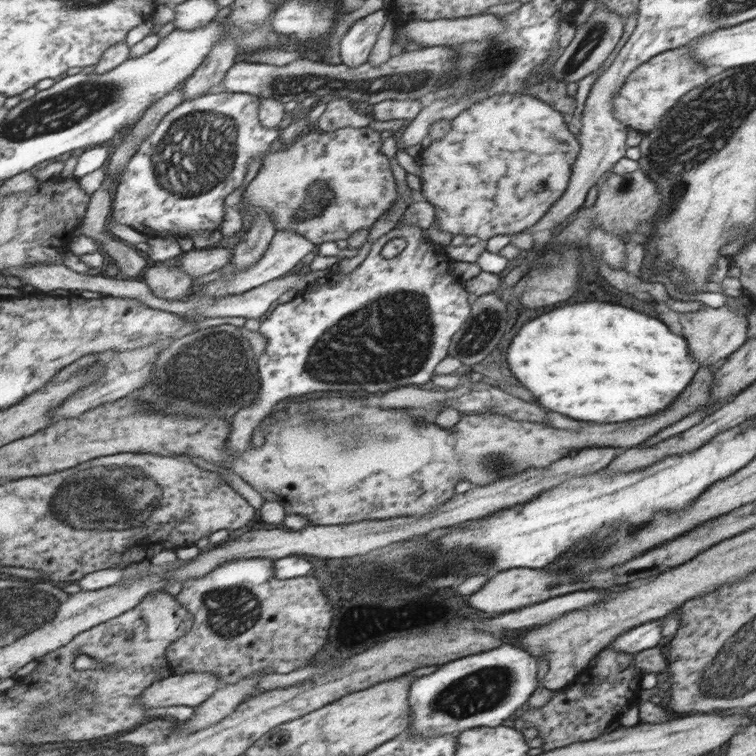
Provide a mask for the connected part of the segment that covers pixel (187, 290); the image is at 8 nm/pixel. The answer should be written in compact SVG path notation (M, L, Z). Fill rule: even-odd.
M155 262L141 277L155 297L183 301L193 296L191 288L194 278L178 266L165 266Z

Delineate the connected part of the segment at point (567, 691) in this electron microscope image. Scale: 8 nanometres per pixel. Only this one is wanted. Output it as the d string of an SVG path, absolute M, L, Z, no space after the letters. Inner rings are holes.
M605 647L596 654L594 666L587 666L571 682L559 689L542 707L529 707L513 719L513 728L524 731L536 728L542 741L539 751L549 751L568 744L596 739L619 710L639 692L639 670L633 664L633 654Z

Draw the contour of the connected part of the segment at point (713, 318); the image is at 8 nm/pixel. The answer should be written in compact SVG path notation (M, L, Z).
M724 305L721 308L705 308L697 312L687 312L678 315L677 322L681 324L683 336L689 336L690 354L696 358L696 363L701 366L714 366L716 362L724 360L746 342L747 316L737 314Z

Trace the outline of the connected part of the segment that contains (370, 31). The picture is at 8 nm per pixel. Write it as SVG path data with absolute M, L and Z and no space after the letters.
M383 9L357 19L347 30L339 42L339 56L341 63L349 68L355 68L367 60L369 50L377 34L387 17L387 12Z

